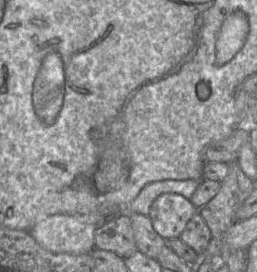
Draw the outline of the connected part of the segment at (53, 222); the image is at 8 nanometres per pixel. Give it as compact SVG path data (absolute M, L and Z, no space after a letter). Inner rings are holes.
M54 214L36 223L29 233L49 252L82 255L95 248L97 227L95 223L83 223L70 215Z

